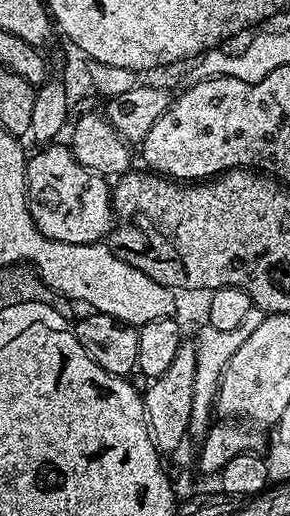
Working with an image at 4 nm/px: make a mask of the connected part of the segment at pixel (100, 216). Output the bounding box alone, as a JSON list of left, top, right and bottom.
[27,144,114,244]

